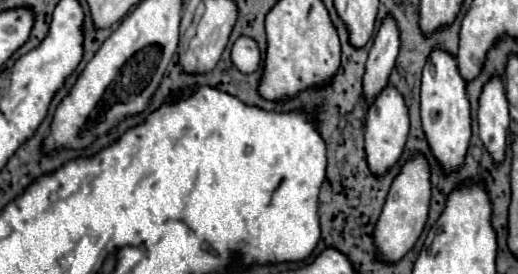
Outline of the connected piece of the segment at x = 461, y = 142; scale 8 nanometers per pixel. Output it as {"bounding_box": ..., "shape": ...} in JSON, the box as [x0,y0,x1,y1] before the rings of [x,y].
{"bounding_box":[422,47,470,171],"shape":[[[434,47],[422,73],[422,127],[434,157],[446,171],[462,165],[470,141],[470,101],[466,95],[466,79],[458,71],[456,57]]]}

